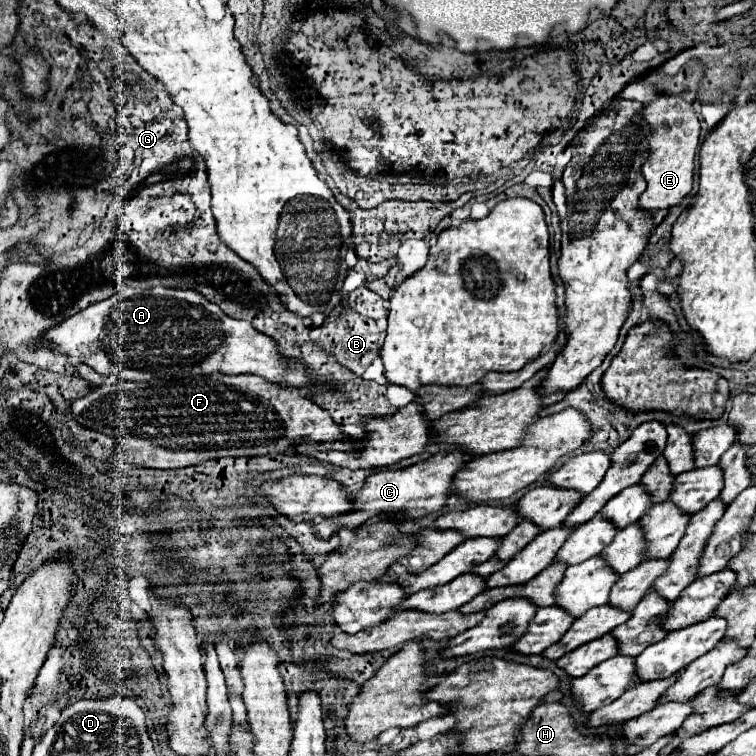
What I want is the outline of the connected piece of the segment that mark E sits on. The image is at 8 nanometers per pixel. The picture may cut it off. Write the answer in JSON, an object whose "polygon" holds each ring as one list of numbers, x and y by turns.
{"polygon":[[659,96,653,102,643,104,641,116,651,126,649,132,649,156,641,166,641,174,647,182,645,192,639,198,639,208,651,214,659,214,661,210,669,210,691,192,693,188,693,168,695,168,695,152,699,148,699,118,689,102,679,96]]}

